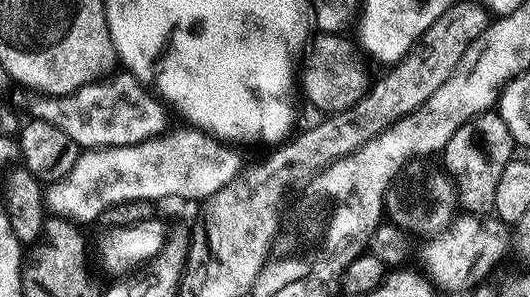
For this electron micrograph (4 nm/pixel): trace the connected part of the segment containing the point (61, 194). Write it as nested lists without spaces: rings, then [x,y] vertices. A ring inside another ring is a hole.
[[[179,126],[176,132],[170,130],[142,140],[139,144],[129,146],[113,146],[112,148],[88,148],[80,151],[77,162],[60,180],[50,181],[45,188],[45,208],[52,216],[62,216],[64,220],[72,221],[80,226],[91,224],[102,217],[106,208],[115,204],[128,204],[130,200],[149,200],[160,202],[170,196],[180,196],[183,200],[202,202],[236,176],[241,167],[241,161],[234,147],[228,146],[222,140],[199,131],[190,126]]]

